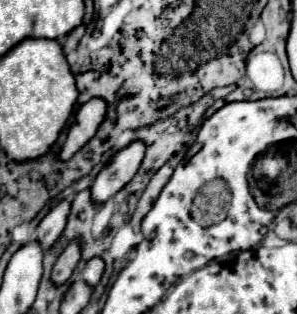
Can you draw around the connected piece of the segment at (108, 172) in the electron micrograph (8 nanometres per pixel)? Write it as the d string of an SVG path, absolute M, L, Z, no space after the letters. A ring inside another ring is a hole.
M141 141L131 143L129 147L121 149L97 175L95 183L91 185L91 199L95 203L109 201L117 191L121 191L131 177L137 173L143 161L145 145Z

